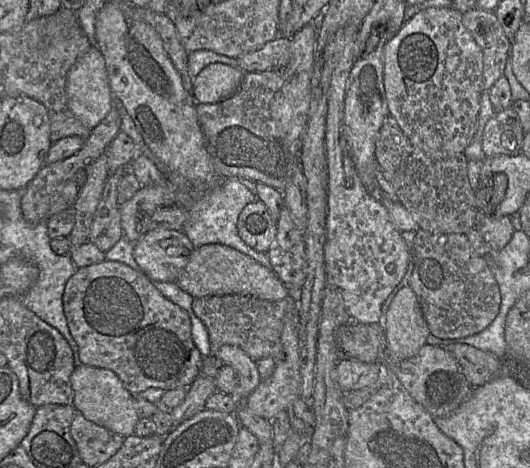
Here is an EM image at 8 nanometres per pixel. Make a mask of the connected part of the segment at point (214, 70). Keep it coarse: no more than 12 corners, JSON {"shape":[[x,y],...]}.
{"shape":[[223,63],[193,79],[197,103],[217,103],[239,88],[245,72]]}

